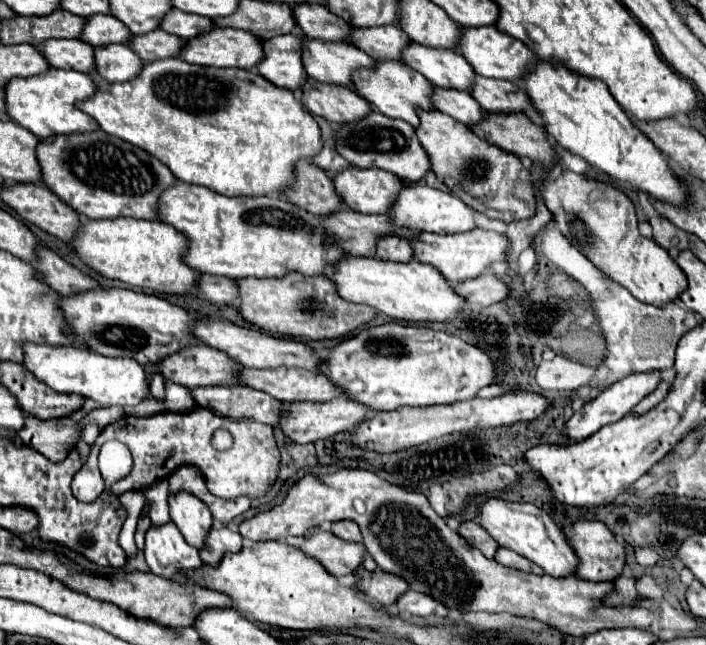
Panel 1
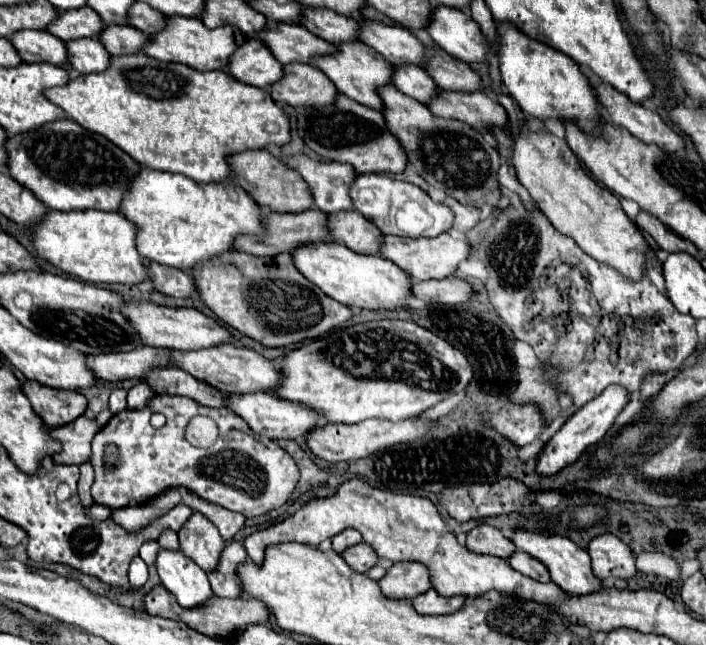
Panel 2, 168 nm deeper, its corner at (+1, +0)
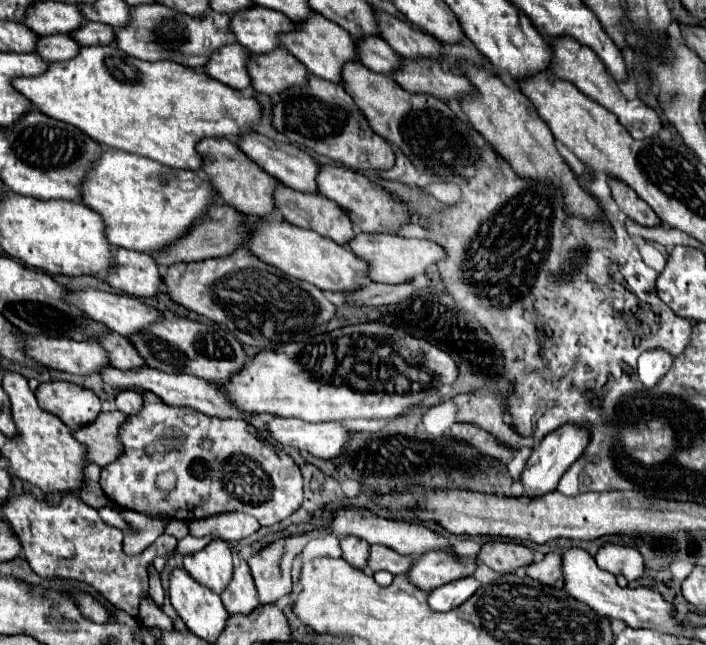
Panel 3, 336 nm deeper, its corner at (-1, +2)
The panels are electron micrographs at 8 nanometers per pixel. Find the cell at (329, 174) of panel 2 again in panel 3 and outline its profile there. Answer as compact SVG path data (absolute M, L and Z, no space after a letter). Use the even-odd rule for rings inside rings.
M248 132L240 138L238 146L256 160L256 164L260 164L260 168L264 168L268 174L272 174L274 178L278 178L284 186L300 190L300 192L310 192L310 194L318 194L318 186L316 186L316 174L320 172L320 166L314 162L314 158L300 150L298 146L290 144L290 142L272 142L270 138L258 134L258 132Z

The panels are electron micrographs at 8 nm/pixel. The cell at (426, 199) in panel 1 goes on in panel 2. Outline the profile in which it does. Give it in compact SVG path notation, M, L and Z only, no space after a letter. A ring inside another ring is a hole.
M358 174L350 184L350 198L354 210L360 212L366 220L370 220L382 234L396 234L406 238L420 238L420 236L430 238L446 232L454 222L454 214L448 206L434 202L418 186L392 180L384 174Z

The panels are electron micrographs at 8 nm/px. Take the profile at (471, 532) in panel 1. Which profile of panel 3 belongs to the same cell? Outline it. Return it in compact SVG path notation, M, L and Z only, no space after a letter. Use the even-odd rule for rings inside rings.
M496 538L496 540L488 540L480 548L478 560L484 562L486 566L490 566L496 572L512 572L520 566L530 564L532 552L530 552L530 548L526 548L522 544Z

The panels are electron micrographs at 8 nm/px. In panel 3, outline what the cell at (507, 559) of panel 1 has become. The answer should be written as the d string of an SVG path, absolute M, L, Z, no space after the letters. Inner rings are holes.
M548 552L540 562L532 562L526 566L526 574L542 584L562 588L562 556L558 552Z

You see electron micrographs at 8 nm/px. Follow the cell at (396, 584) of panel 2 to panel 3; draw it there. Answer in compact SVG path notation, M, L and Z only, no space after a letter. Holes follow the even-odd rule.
M428 552L414 560L406 576L420 590L432 592L432 588L438 588L464 576L472 576L476 564L476 558L452 556L446 552Z

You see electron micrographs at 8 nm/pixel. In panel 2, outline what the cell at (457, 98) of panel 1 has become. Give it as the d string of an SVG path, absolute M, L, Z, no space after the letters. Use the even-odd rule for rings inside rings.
M416 64L394 66L394 72L392 72L390 80L400 92L420 100L422 104L432 100L438 92L438 86L434 84L434 80Z

